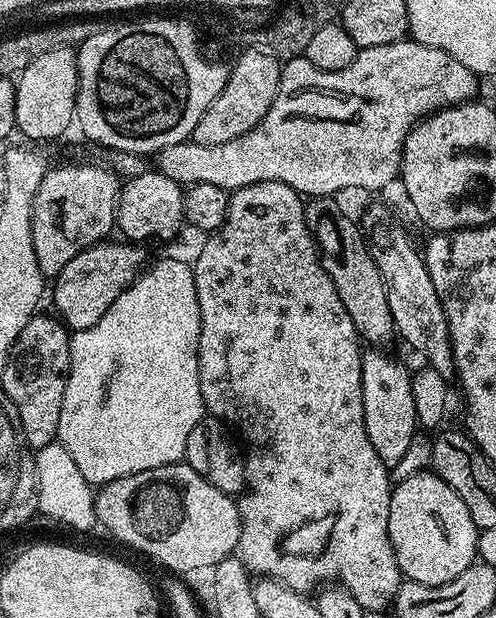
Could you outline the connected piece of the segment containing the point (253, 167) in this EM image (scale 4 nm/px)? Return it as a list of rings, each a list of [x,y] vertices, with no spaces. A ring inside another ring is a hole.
[[[402,39],[395,43],[380,45],[379,47],[358,48],[355,59],[351,63],[347,63],[347,67],[343,67],[339,71],[316,69],[302,55],[282,64],[281,78],[279,79],[279,87],[277,88],[275,99],[271,103],[267,115],[263,115],[263,119],[258,125],[251,127],[251,131],[239,135],[239,139],[231,139],[223,144],[205,145],[194,141],[172,144],[171,147],[163,148],[156,154],[155,167],[159,173],[169,179],[174,179],[180,185],[197,184],[199,182],[214,183],[220,189],[232,191],[247,187],[251,183],[259,183],[260,181],[278,181],[279,183],[287,183],[287,187],[291,187],[295,192],[309,199],[319,197],[332,198],[334,195],[337,195],[333,193],[341,193],[344,189],[385,189],[392,181],[394,184],[398,180],[401,171],[401,148],[407,139],[409,130],[418,121],[422,121],[424,117],[429,116],[431,113],[438,113],[440,109],[449,109],[453,105],[461,105],[465,101],[476,98],[478,96],[477,84],[479,84],[477,74],[470,71],[463,63],[459,63],[459,59],[455,59],[451,54],[439,47],[427,47],[423,43],[412,39]]]

